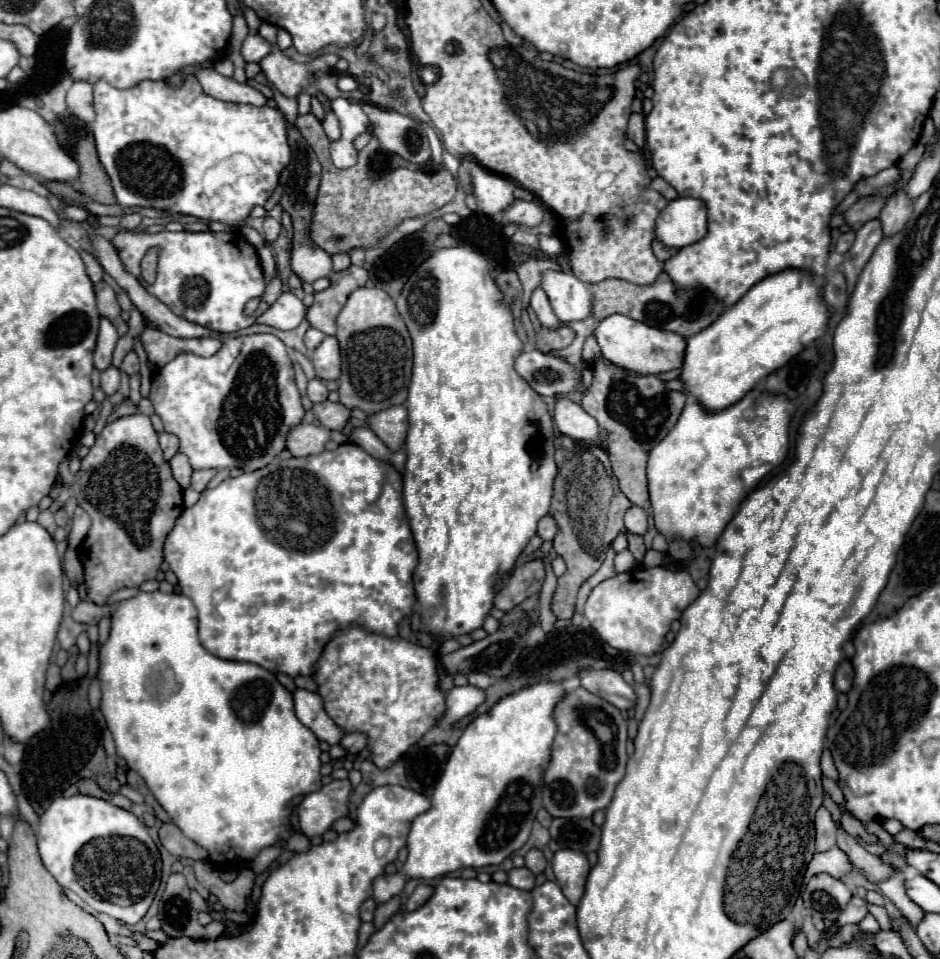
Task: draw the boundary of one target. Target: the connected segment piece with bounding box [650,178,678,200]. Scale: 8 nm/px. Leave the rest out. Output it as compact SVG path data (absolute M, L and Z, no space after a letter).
M654 178L652 180L652 184L650 184L650 188L654 188L654 190L658 190L664 198L668 198L668 200L674 200L674 198L678 198L678 192L664 180L664 178Z

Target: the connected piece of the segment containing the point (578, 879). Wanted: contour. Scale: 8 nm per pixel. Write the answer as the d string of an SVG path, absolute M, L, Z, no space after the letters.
M562 848L552 858L552 870L564 896L576 906L584 894L584 884L590 872L586 854L580 850Z

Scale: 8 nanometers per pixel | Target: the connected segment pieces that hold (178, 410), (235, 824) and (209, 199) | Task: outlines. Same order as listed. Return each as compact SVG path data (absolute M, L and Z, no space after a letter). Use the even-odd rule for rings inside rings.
M272 334L226 338L222 348L210 358L178 354L154 374L150 400L164 422L164 430L180 438L180 452L190 458L194 470L240 468L252 472L264 468L284 450L288 432L304 418L300 394L294 384L292 360L284 342Z
M156 590L156 592L140 592L138 596L134 596L134 598L128 598L128 600L124 600L124 602L118 602L116 604L116 610L114 610L114 614L112 614L112 628L110 628L110 638L106 640L106 644L102 646L102 650L100 650L100 690L102 690L102 714L104 714L104 718L106 718L106 724L108 724L108 728L110 728L110 732L112 732L112 738L114 738L114 744L116 744L116 752L126 760L126 764L128 764L128 768L132 768L132 770L136 770L142 778L144 778L144 782L146 782L146 786L150 788L150 792L154 794L154 798L158 800L158 804L170 814L170 820L184 832L184 836L188 836L192 842L196 842L198 846L202 846L206 852L208 852L208 862L212 862L212 866L216 868L216 870L230 870L230 864L232 864L232 860L236 860L236 864L240 862L240 860L254 860L256 858L256 854L262 850L262 848L268 848L268 846L274 846L274 844L278 844L280 840L288 840L288 836L290 836L290 832L292 832L292 826L290 826L290 814L292 814L292 808L288 806L296 796L306 796L306 794L310 794L310 792L316 792L316 790L320 790L322 788L322 776L320 776L320 766L322 766L322 762L320 762L320 742L318 742L318 738L314 738L314 732L310 730L310 728L306 728L306 726L302 726L302 722L298 722L298 718L296 718L296 714L294 714L294 698L292 698L292 692L288 692L278 680L276 680L276 676L272 674L272 672L268 672L266 668L262 668L262 666L256 666L256 664L250 664L250 662L230 662L230 660L222 660L222 658L218 658L218 656L212 656L202 644L200 644L200 640L198 640L198 618L196 618L196 606L190 602L190 598L188 596L184 596L184 594L180 594L180 592L172 592L172 594L164 594L164 592L160 592L160 590ZM158 668L164 668L164 670L160 670L160 672L154 672L152 674L152 680L160 680L160 684L154 688L154 692L158 694L158 698L168 698L168 700L156 700L156 698L152 698L150 694L148 694L148 690L146 690L146 676L152 672L152 670L158 670ZM248 684L248 692L236 692L236 690L242 690L244 686Z
M194 74L186 76L178 88L168 86L164 80L142 80L138 86L118 90L100 78L94 82L94 108L96 120L90 124L90 130L96 138L102 168L106 170L116 202L122 208L154 208L242 228L252 208L264 206L270 198L280 172L288 166L292 156L286 124L278 110L270 106L258 108L250 104L222 102L206 94Z

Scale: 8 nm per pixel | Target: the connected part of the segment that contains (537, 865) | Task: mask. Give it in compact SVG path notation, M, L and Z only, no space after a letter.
M532 848L524 858L526 858L526 868L528 868L528 870L532 870L534 874L544 872L544 868L546 868L546 858L544 858L542 850Z

